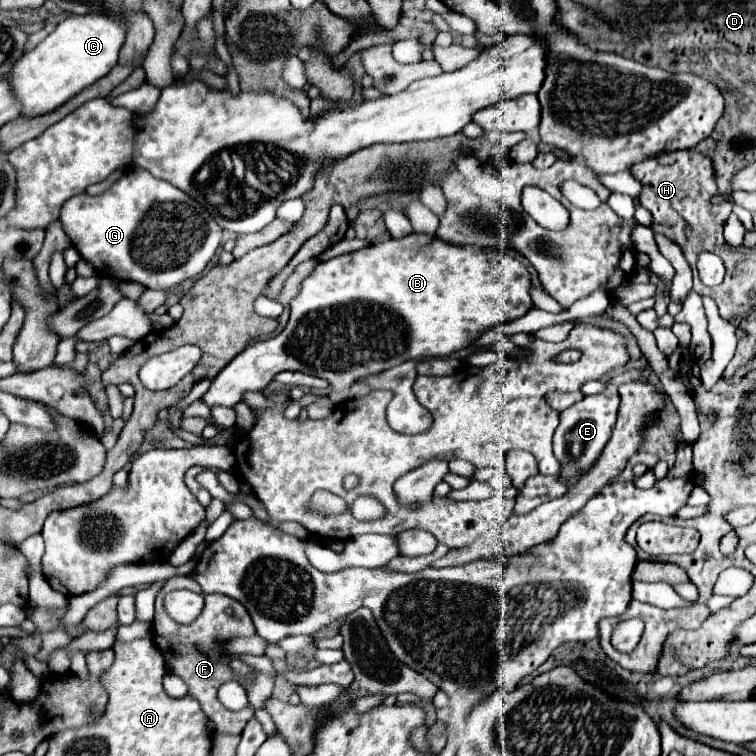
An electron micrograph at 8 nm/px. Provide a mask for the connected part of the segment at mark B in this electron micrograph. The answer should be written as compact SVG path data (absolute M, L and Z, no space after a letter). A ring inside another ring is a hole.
M422 233L388 239L354 253L338 255L320 263L302 281L300 295L290 301L292 313L286 329L278 337L252 343L236 355L212 381L204 401L208 407L234 407L246 391L262 391L276 373L300 371L326 379L334 389L328 395L330 401L342 403L348 399L350 385L368 375L382 373L410 359L446 357L468 347L486 329L524 317L534 307L528 287L530 273L520 261L496 251L448 245L438 237Z

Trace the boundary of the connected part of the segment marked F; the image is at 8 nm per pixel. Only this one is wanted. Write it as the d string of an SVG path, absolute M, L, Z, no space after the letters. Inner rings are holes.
M172 577L166 581L166 585L162 587L162 591L156 597L156 619L152 621L152 639L156 641L156 645L160 647L162 655L164 655L164 663L166 663L166 671L172 675L182 677L188 687L190 687L190 695L196 697L202 705L202 711L214 721L214 727L218 733L228 733L228 735L240 735L246 727L246 723L254 717L254 709L248 705L240 711L228 711L216 697L218 687L226 681L238 679L240 685L248 685L254 677L254 673L250 673L246 679L244 677L236 677L236 673L230 669L230 659L228 653L222 649L222 643L236 639L236 637L252 637L256 635L252 617L248 615L248 611L244 609L244 605L232 597L226 595L204 595L204 611L200 613L200 617L196 621L192 621L190 625L182 625L176 623L174 619L170 619L164 611L162 599L166 593L174 591L174 589L190 589L196 593L202 593L200 585L196 585L196 581L192 581L190 577ZM166 645L170 647L174 661L166 661Z

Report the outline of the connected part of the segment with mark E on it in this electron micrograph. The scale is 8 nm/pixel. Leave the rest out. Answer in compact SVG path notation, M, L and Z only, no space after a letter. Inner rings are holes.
M632 369L622 375L616 375L608 381L608 387L604 393L586 395L582 401L578 401L572 407L562 411L560 425L554 433L554 453L562 463L562 473L560 473L562 479L566 479L568 483L576 481L580 477L580 473L590 469L592 461L596 461L596 457L600 457L600 449L604 449L604 445L608 443L612 425L616 423L616 409L620 405L620 397L616 397L616 389L618 389L618 385L631 382L640 374L641 370Z

